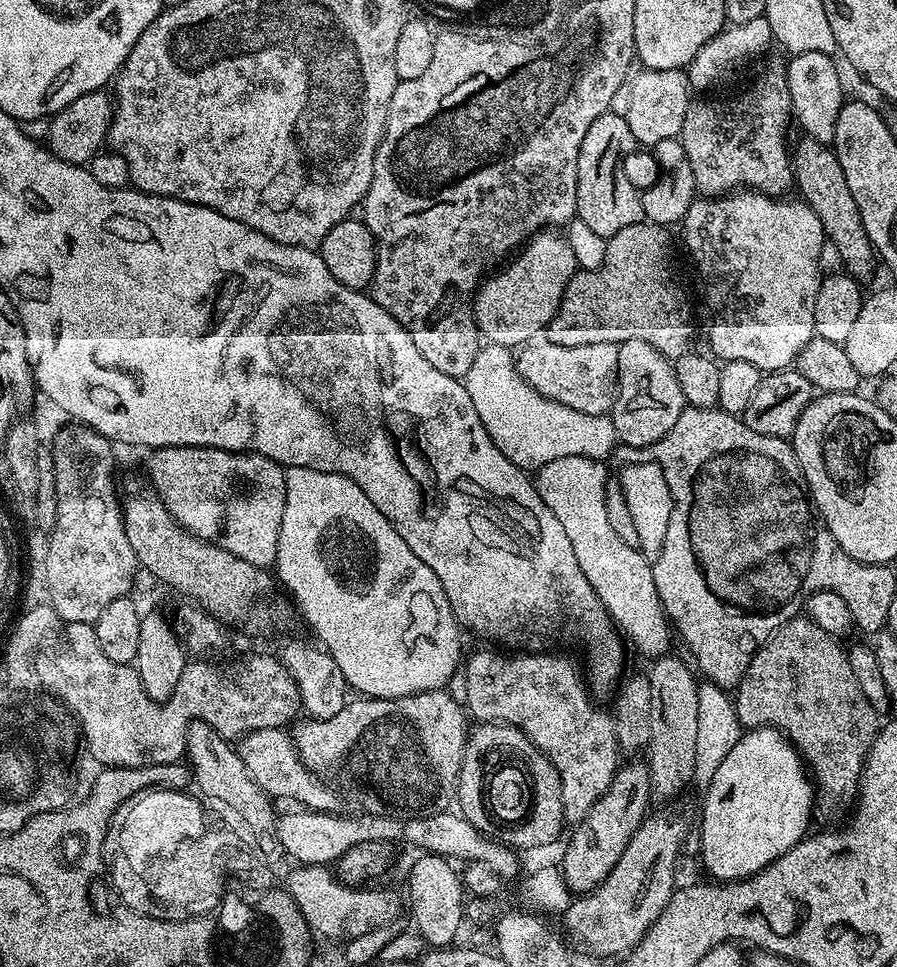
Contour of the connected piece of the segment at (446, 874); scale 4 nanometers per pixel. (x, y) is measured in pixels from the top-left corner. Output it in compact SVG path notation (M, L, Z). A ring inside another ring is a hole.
M431 854L421 855L421 860L416 860L412 864L412 869L408 872L408 896L406 892L406 900L412 903L412 920L414 923L415 931L420 933L420 936L423 938L425 945L431 946L432 948L443 948L445 946L451 945L453 943L452 940L456 935L460 932L460 923L464 924L466 920L466 889L464 885L464 881L462 879L461 873L459 871L455 872L453 865L449 863L447 859L443 856L434 856Z

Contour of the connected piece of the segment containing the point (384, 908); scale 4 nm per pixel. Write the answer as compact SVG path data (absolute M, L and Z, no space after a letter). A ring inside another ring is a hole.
M300 864L288 876L286 889L297 904L311 931L318 937L347 942L369 932L371 928L388 928L400 912L402 896L392 888L353 886L345 883L331 867Z

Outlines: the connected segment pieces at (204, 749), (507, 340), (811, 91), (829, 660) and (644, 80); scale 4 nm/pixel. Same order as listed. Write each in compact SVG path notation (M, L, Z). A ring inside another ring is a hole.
M193 720L188 724L185 736L185 753L188 762L191 762L199 790L208 798L218 802L217 805L225 809L241 813L248 818L262 848L268 852L272 862L279 861L283 855L280 838L276 832L278 814L274 812L271 797L254 783L249 776L235 747L225 737L220 736L206 722Z
M559 231L537 232L503 265L505 268L501 272L493 271L477 287L472 298L472 317L487 343L519 349L535 341L554 318L570 278L578 271L567 235L560 233L559 236L556 232Z
M798 52L789 60L792 61L786 64L786 71L795 123L800 123L799 131L803 135L831 145L834 126L838 126L838 114L846 102L844 84L840 81L840 72L836 69L835 59L817 52Z
M798 615L792 620L787 620L766 643L756 649L750 666L746 666L744 677L740 679L739 684L734 689L736 713L745 729L776 728L800 753L800 758L804 761L811 779L814 781L814 816L817 821L836 820L847 808L849 811L853 807L860 786L860 775L864 769L864 759L868 757L868 751L878 731L878 723L876 724L878 713L874 710L874 706L870 706L870 702L866 702L866 694L862 694L862 686L858 686L858 678L854 678L854 670L850 670L847 651L842 647L842 644L840 648L840 644L841 641L837 637L830 635L826 630L822 630L822 626L818 626L814 621L809 620L807 615Z
M649 68L641 73L641 76L633 75L627 81L630 86L630 99L624 117L630 126L630 134L634 134L637 145L640 146L643 144L655 146L658 142L666 142L666 138L679 137L690 103L687 75L678 68L670 70Z

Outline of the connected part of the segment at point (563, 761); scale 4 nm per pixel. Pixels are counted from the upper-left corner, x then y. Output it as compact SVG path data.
M484 646L481 652L463 661L466 678L463 703L473 721L509 724L522 730L558 770L564 797L581 796L585 805L591 806L610 786L622 760L620 743L616 740L616 721L611 711L599 712L592 705L585 677L581 669L580 672L576 669L575 662L552 651L556 650L516 650L509 654Z

